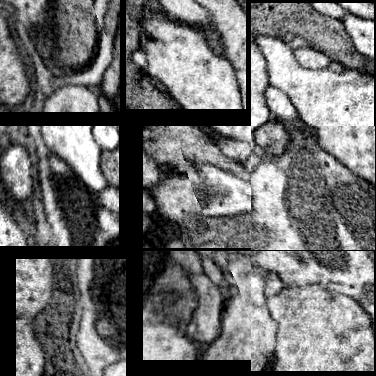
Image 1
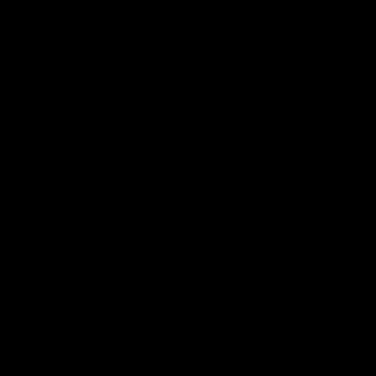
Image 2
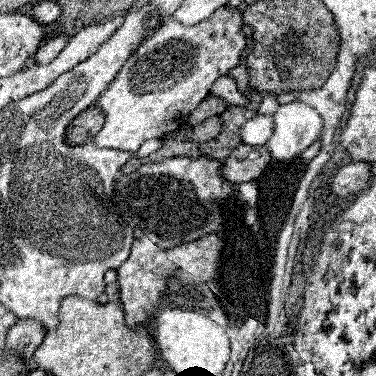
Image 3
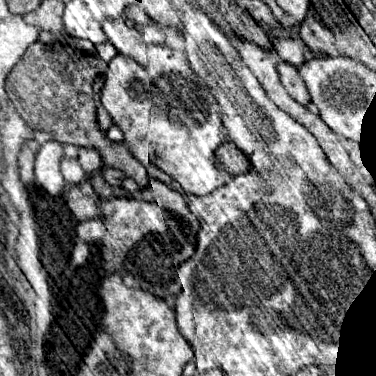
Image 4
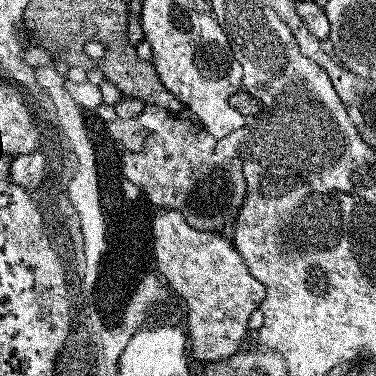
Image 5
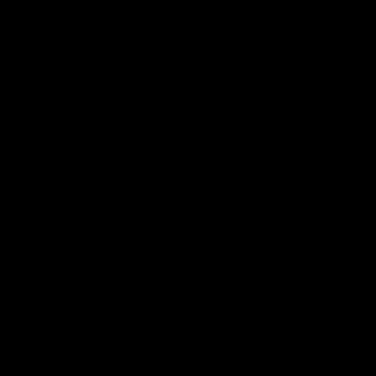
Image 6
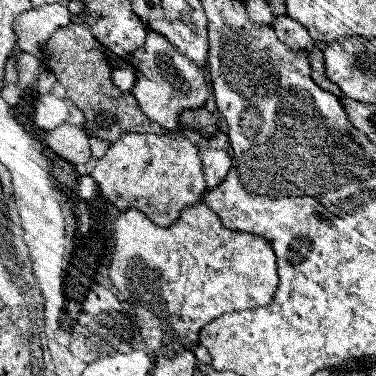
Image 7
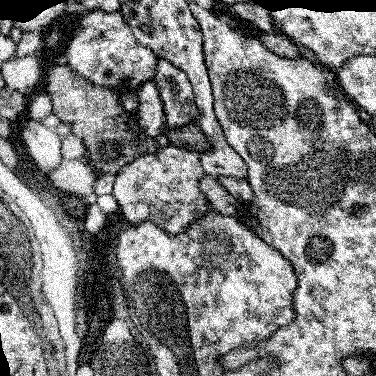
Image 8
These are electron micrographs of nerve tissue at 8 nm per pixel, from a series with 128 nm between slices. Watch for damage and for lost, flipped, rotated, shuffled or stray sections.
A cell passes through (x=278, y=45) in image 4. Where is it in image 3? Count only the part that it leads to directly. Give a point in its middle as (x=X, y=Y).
(x=44, y=13)

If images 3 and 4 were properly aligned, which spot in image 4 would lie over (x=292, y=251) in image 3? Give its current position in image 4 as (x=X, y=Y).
(x=35, y=294)

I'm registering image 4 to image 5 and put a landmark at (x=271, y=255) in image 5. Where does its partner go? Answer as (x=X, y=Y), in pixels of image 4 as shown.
(x=209, y=281)

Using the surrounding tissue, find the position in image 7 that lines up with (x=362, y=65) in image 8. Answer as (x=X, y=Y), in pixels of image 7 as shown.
(x=353, y=50)

